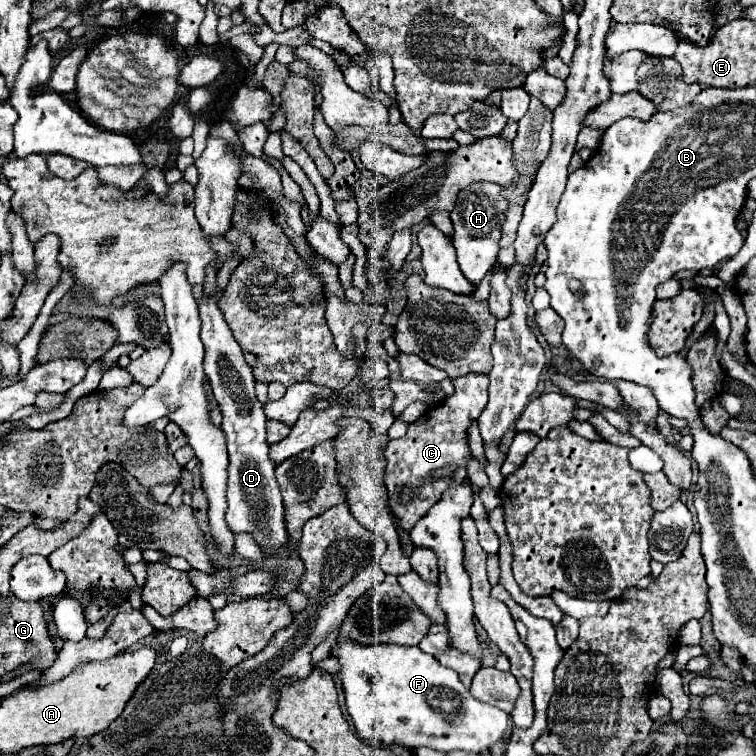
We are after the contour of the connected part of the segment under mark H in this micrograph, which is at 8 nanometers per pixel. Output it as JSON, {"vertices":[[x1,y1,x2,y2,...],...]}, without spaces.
{"vertices":[[493,182,485,184,469,184,469,188,463,188,457,196,455,208,451,212,453,222,453,246,457,252,457,262,463,272,463,276,473,284,479,286,489,268,497,262,499,254,499,238,501,238,501,224,505,220,505,198,501,196,501,186]]}

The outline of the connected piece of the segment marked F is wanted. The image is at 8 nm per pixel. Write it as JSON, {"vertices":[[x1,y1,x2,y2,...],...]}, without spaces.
{"vertices":[[341,640,335,644,331,654,339,660,339,678,343,682,343,690,347,692,347,712,353,718,353,724,359,736,367,740,377,740,383,746,401,744,409,750,419,746,435,748,441,752,449,750,469,750,469,752,485,752,495,742,503,738,509,716,497,706,475,700,467,686,461,684,457,672,441,666,431,654,421,652,421,648,413,646,397,646,397,644,355,644,355,640]]}

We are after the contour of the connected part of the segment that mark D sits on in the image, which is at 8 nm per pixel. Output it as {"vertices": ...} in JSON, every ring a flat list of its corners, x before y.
{"vertices":[[213,268,207,270,203,284,203,302,199,314,203,320,201,340,205,344,205,374,211,382,213,396,223,414,223,430,227,434,229,450,229,480,227,480,227,526,233,534,249,532,255,542,265,548,277,548,287,544,281,490,275,480,275,464,269,458,269,444,265,440,265,414,263,404,255,396,255,378,251,366,245,362,241,346,231,336,217,302,209,296,215,290,217,274]]}

